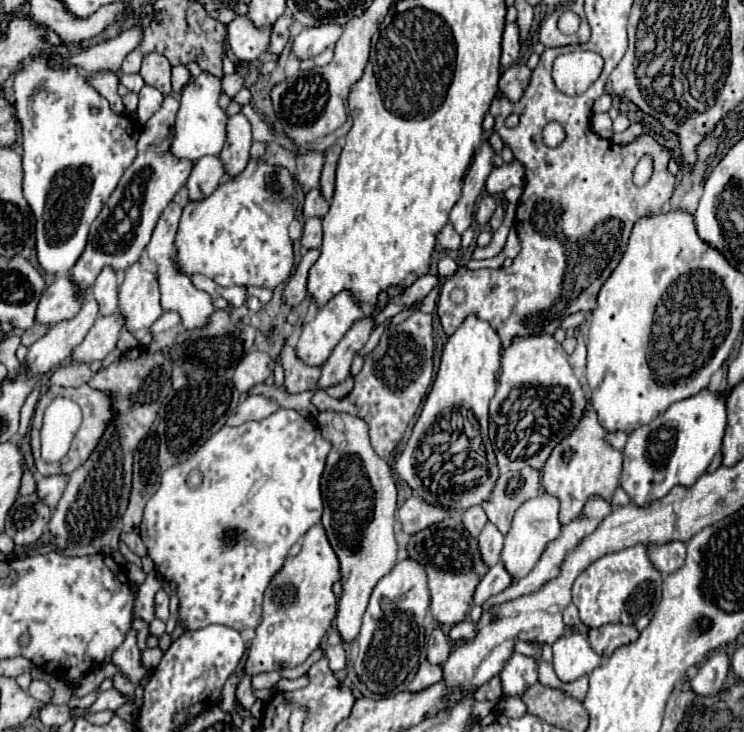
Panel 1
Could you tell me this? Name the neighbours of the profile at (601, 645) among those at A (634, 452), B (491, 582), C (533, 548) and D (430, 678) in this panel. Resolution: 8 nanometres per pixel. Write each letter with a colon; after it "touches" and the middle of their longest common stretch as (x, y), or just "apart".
A: apart
B: apart
C: apart
D: apart

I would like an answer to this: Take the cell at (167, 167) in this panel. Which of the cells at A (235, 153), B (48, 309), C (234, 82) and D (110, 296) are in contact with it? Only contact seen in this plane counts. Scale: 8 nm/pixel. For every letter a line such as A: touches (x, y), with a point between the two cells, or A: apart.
A: apart
B: touches (75, 284)
C: apart
D: touches (101, 270)

